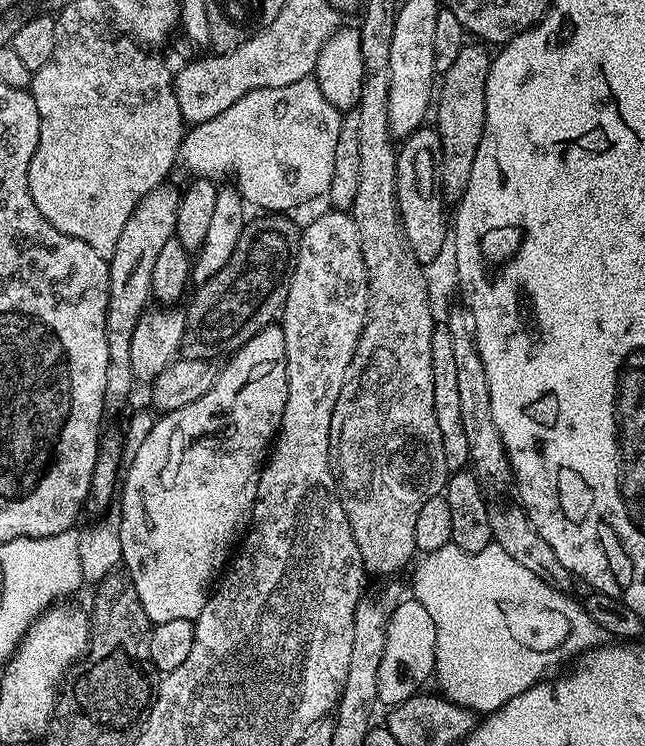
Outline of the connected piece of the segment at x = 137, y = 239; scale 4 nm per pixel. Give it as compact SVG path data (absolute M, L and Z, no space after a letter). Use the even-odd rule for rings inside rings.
M172 182L159 184L130 214L122 235L118 237L118 246L114 246L114 254L108 260L108 277L110 278L110 294L106 306L106 346L110 350L110 362L106 366L105 409L112 410L131 394L134 377L130 362L130 338L134 338L134 326L138 326L138 318L149 307L152 300L152 279L154 278L154 262L162 251L164 243L176 235L178 222L178 202L181 189L175 188Z

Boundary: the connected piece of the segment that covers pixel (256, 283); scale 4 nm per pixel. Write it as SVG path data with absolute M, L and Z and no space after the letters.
M260 214L257 220L249 219L242 230L242 238L238 238L238 246L234 246L234 254L218 274L214 274L205 284L195 289L196 293L187 301L188 308L184 312L184 333L180 343L179 355L185 360L219 361L219 356L227 357L239 352L254 334L264 328L275 325L281 319L284 303L288 297L288 287L292 281L292 270L297 261L300 249L301 225L295 224L288 214Z

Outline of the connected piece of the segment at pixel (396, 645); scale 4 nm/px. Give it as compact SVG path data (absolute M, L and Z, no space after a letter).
M414 598L401 599L386 630L386 648L382 650L382 663L378 665L379 703L384 706L401 704L417 695L424 683L431 681L436 666L436 631L426 606Z

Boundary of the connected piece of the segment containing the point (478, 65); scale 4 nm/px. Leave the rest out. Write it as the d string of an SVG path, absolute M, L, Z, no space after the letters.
M480 42L465 43L462 54L458 54L450 70L442 73L438 84L438 95L434 100L434 127L442 142L438 157L440 191L448 202L459 202L464 196L470 182L470 170L474 170L474 154L478 154L478 142L482 142L486 122L486 78L492 65L492 56L487 50Z

